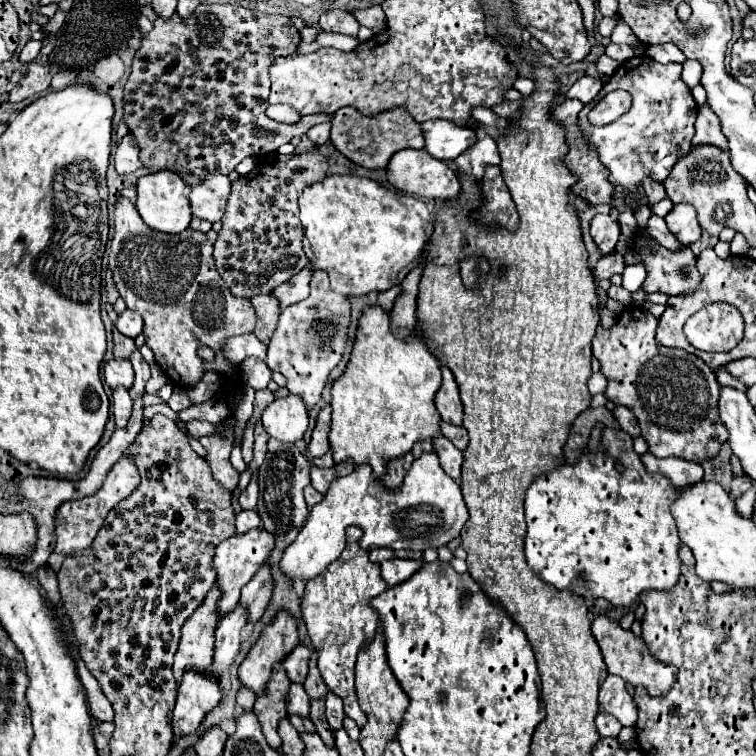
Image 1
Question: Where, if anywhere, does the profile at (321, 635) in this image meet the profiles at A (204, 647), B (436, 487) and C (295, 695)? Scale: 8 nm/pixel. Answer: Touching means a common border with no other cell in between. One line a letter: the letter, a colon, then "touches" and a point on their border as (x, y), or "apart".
A: apart
B: touches (330, 563)
C: apart

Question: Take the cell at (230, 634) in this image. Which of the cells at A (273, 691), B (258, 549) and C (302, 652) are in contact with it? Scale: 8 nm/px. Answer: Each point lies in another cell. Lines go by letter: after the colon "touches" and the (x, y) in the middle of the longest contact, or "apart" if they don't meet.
A: apart
B: touches (229, 611)
C: apart

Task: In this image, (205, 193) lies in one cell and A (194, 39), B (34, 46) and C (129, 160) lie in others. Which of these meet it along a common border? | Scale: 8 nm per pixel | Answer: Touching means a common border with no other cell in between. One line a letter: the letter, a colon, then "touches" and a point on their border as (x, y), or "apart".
A: touches (208, 175)
B: apart
C: apart

